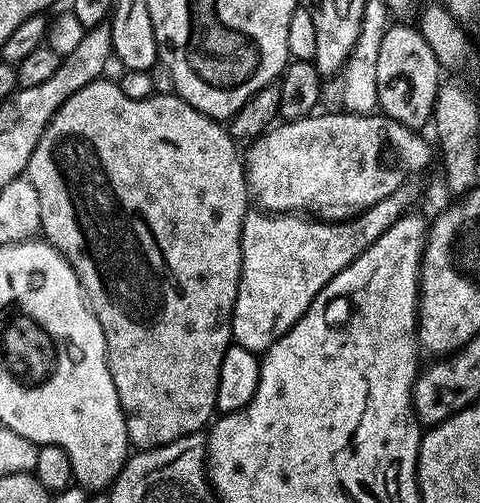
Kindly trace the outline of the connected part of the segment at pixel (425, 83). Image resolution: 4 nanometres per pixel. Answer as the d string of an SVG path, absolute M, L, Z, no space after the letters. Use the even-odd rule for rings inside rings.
M391 24L380 43L380 51L376 55L376 91L378 92L378 109L385 116L404 123L409 129L421 130L422 124L429 122L434 116L434 102L438 99L440 84L440 66L436 55L432 55L432 47L428 47L428 39L413 24Z

